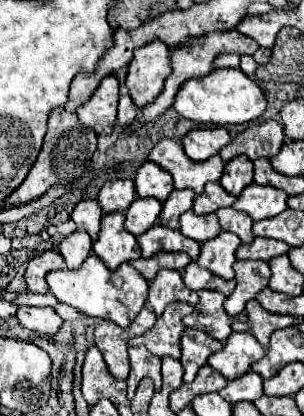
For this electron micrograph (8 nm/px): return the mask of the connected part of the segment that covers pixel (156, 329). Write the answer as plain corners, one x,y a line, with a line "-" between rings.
177,301
177,303
167,305
163,315
157,317
157,323
141,337
129,339
129,345
133,345
133,347
143,345
157,357
165,357
165,355
179,357
181,355
179,341
181,341
181,335
185,331
185,325
181,319
185,315
189,315
191,311
193,311
193,307
189,303

